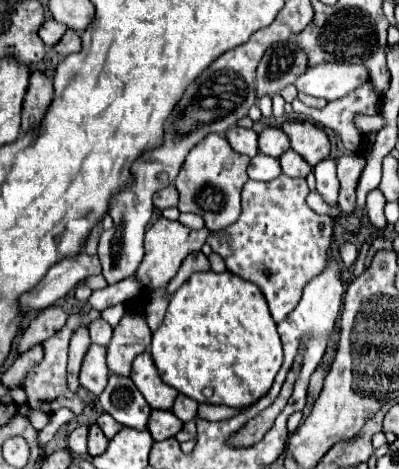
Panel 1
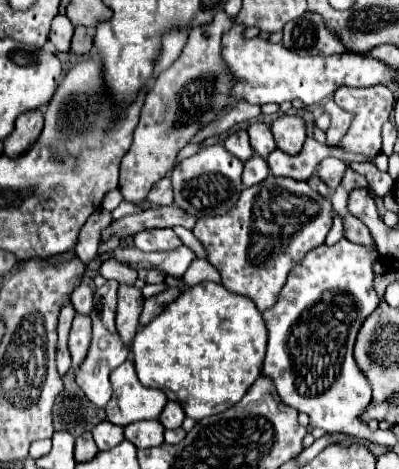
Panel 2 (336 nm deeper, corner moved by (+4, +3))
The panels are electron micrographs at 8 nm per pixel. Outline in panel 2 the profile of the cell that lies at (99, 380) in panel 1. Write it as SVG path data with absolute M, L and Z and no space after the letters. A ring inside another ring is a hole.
M76 315L70 329L70 353L72 353L72 369L78 369L88 355L88 345L92 339L92 321L90 317Z

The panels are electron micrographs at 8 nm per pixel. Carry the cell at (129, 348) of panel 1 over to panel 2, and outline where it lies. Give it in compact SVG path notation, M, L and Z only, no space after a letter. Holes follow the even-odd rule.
M120 285L118 289L118 309L116 309L116 329L124 345L130 345L140 323L140 313L142 313L142 303L144 297L140 289L134 285Z

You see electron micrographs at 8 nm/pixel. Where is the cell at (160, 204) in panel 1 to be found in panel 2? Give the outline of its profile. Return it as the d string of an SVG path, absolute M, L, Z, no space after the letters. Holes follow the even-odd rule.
M168 177L160 179L152 187L152 191L148 193L148 203L150 205L172 205L172 185Z

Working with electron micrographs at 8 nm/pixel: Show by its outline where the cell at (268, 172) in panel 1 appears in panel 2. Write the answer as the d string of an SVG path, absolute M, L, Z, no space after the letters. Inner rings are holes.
M254 155L254 157L250 157L250 159L244 163L242 183L244 183L244 187L250 187L250 185L256 185L256 183L264 181L268 175L270 175L270 169L268 169L266 159Z

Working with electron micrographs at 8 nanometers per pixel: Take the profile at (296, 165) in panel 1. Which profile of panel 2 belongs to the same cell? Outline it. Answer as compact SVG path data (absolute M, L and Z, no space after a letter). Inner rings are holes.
M314 137L306 139L306 143L298 155L288 155L284 151L272 151L266 161L268 161L272 175L276 175L276 177L290 177L296 181L308 181L312 177L312 173L316 171L318 163L330 155L342 161L348 161L348 163L367 161L363 155L350 155L350 153L340 151L338 147L320 145Z

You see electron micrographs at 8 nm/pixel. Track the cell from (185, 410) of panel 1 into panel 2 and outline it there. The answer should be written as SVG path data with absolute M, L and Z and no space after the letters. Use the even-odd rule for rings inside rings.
M168 401L164 411L160 413L160 423L166 427L166 429L176 429L182 425L184 421L184 411L180 409L180 405L176 401Z

